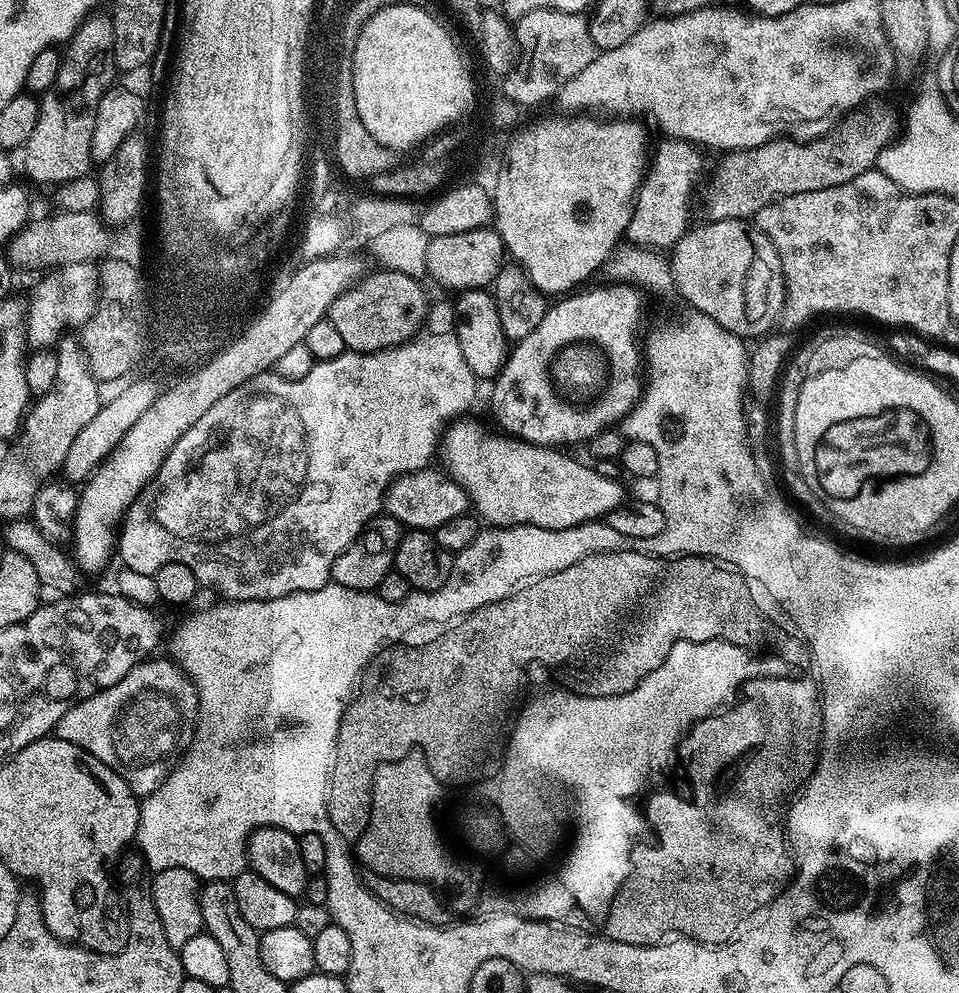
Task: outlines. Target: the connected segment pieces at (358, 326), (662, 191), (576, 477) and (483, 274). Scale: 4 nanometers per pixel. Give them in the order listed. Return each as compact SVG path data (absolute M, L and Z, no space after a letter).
M380 270L382 272L376 272L371 276L371 274L365 275L363 279L359 282L352 285L352 287L348 288L343 294L337 298L334 303L332 303L331 308L328 309L327 319L330 319L334 322L335 328L338 330L338 334L342 334L342 342L344 343L345 349L354 351L354 352L381 352L382 350L386 350L387 348L397 348L399 344L407 344L414 336L417 335L423 329L427 318L428 313L430 311L430 299L428 300L428 296L424 293L424 288L419 279L414 277L408 277L404 273L393 272L391 270Z
M671 138L661 141L657 148L655 145L650 163L636 189L632 217L626 233L627 239L632 239L636 243L633 245L640 250L671 250L690 231L688 219L692 216L692 191L704 172L704 160L700 157L701 149L697 145Z
M465 422L453 423L451 427L443 433L442 456L444 452L445 464L443 467L446 469L447 475L451 476L456 483L461 484L461 486L464 487L464 492L468 495L468 499L471 507L474 509L475 515L479 517L481 521L487 522L489 525L497 528L512 528L515 524L529 524L530 526L545 527L546 530L566 530L567 528L578 526L580 523L588 523L591 520L603 521L615 508L621 507L621 505L625 503L624 488L618 481L611 480L610 477L603 476L600 472L595 472L595 470L591 468L591 466L593 467L591 463L588 463L589 465L583 464L582 461L575 460L572 456L567 456L567 451L546 448L542 444L527 444L525 440L508 436L501 436L502 438L484 436L474 425L464 423Z
M487 226L465 230L460 234L434 237L428 241L426 250L427 275L436 279L444 288L467 290L469 288L487 289L505 267L506 253L502 238L495 227Z

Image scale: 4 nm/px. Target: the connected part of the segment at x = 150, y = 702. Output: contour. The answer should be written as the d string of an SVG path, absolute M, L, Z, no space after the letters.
M156 659L134 666L114 686L70 706L54 729L60 739L74 742L74 746L106 762L140 798L162 786L177 763L180 740L191 741L200 716L200 699L192 679L171 659Z

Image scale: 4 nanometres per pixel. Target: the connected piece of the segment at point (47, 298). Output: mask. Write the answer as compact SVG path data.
M95 263L65 264L59 272L57 280L42 281L28 300L28 343L36 348L55 345L67 324L83 326L98 311L102 295L99 267Z

